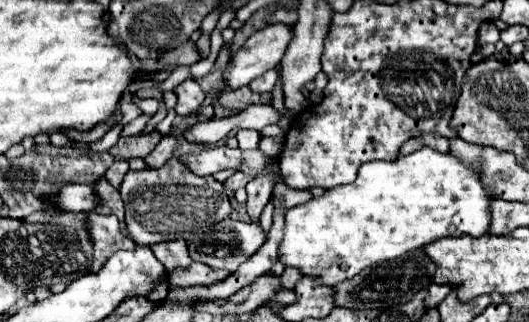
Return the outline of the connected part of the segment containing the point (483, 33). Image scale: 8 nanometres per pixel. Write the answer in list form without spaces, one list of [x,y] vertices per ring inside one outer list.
[[[486,21],[482,24],[478,31],[478,43],[483,45],[485,43],[496,44],[500,40],[500,31],[493,23],[493,21]]]

